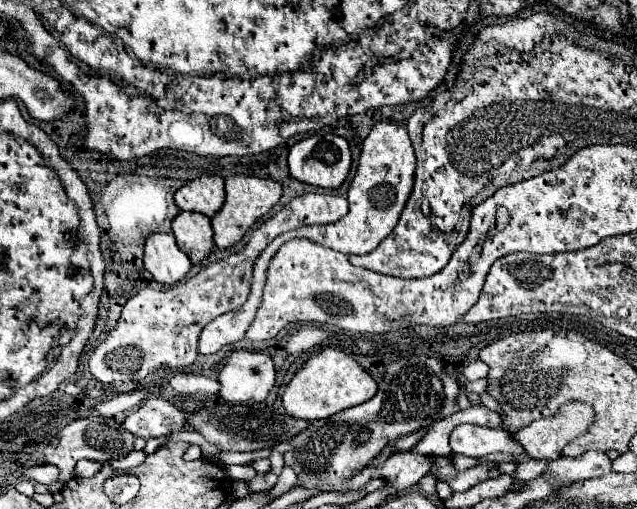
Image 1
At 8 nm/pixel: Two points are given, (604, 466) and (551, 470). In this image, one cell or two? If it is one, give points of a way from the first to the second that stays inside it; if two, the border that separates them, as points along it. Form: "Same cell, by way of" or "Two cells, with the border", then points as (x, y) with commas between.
Same cell, by way of (601, 460)

